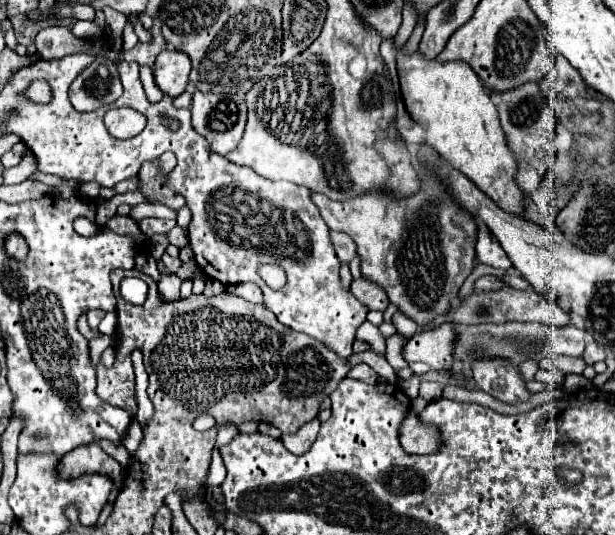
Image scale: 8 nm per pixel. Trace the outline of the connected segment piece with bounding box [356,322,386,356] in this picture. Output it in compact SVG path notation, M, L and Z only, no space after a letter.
M364 322L364 324L358 328L356 336L358 336L358 338L364 338L364 340L366 340L366 342L372 346L372 350L376 350L376 354L386 356L386 344L384 344L384 336L380 334L378 326L374 326L374 324L370 324L370 322Z

